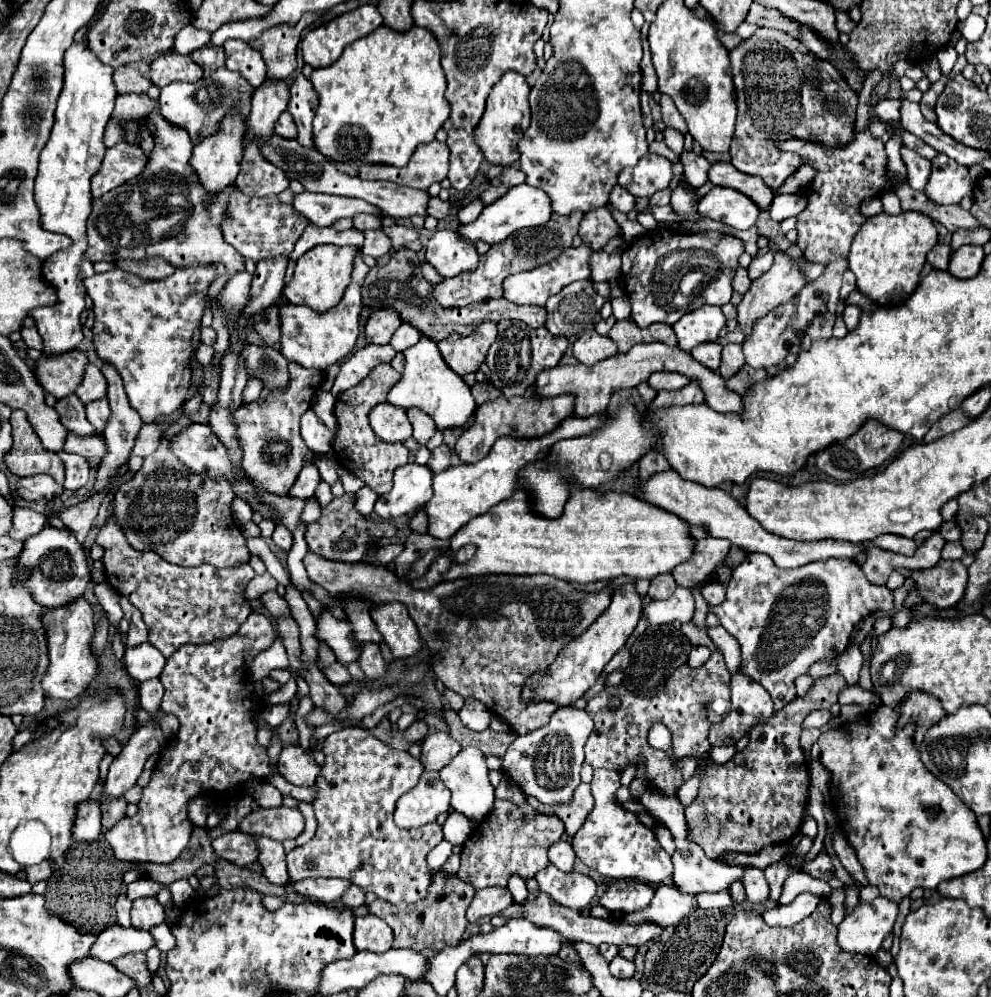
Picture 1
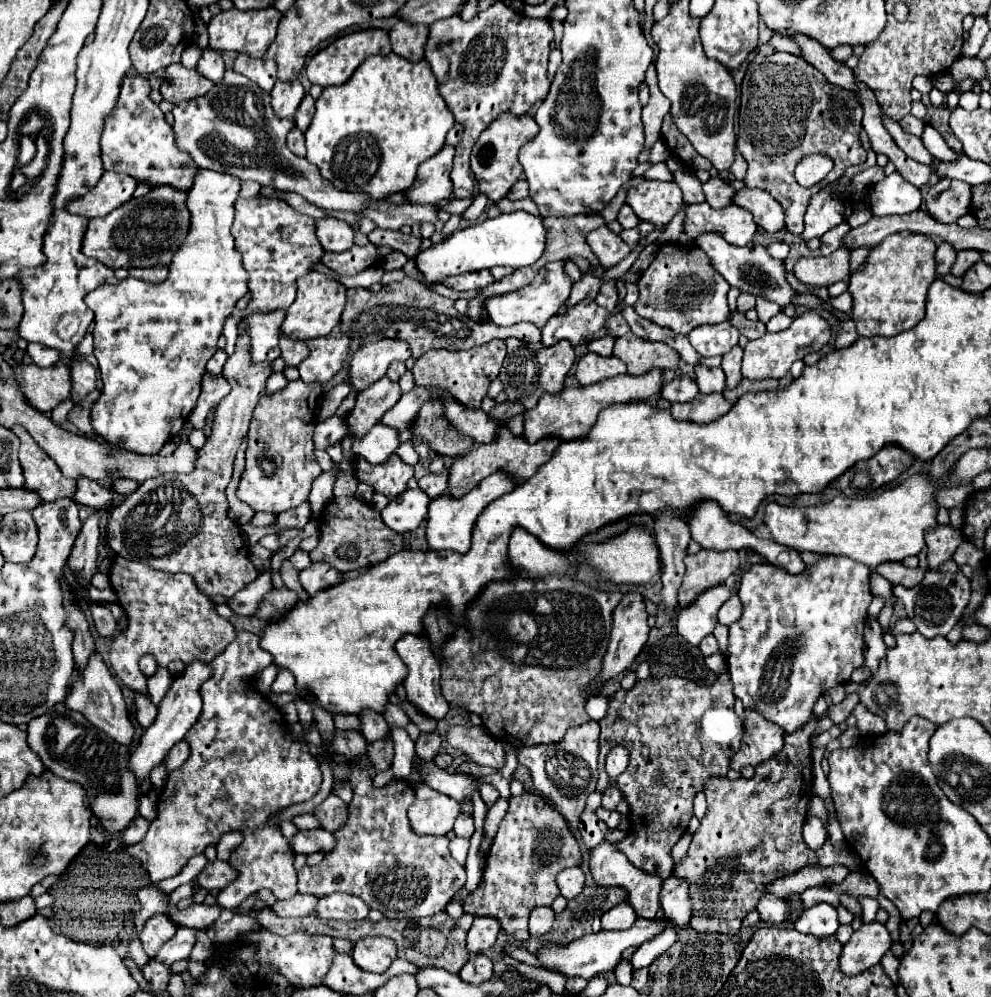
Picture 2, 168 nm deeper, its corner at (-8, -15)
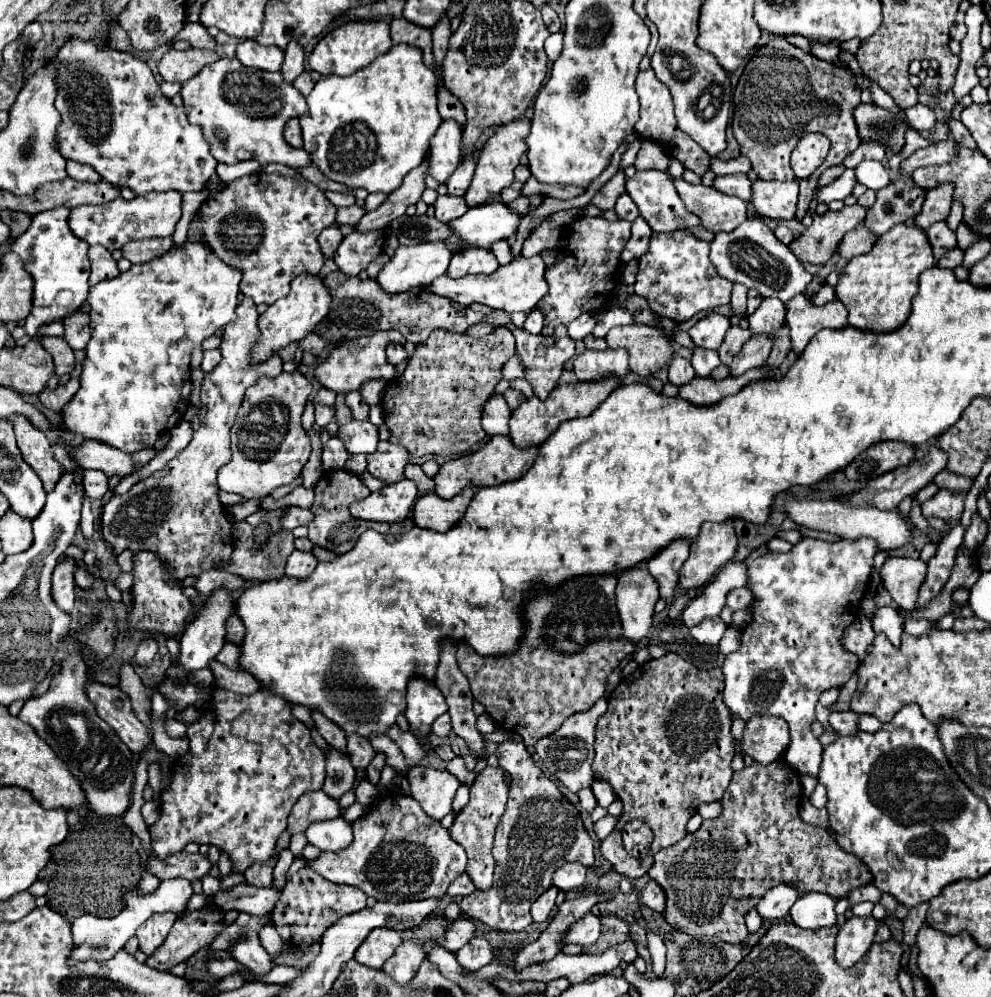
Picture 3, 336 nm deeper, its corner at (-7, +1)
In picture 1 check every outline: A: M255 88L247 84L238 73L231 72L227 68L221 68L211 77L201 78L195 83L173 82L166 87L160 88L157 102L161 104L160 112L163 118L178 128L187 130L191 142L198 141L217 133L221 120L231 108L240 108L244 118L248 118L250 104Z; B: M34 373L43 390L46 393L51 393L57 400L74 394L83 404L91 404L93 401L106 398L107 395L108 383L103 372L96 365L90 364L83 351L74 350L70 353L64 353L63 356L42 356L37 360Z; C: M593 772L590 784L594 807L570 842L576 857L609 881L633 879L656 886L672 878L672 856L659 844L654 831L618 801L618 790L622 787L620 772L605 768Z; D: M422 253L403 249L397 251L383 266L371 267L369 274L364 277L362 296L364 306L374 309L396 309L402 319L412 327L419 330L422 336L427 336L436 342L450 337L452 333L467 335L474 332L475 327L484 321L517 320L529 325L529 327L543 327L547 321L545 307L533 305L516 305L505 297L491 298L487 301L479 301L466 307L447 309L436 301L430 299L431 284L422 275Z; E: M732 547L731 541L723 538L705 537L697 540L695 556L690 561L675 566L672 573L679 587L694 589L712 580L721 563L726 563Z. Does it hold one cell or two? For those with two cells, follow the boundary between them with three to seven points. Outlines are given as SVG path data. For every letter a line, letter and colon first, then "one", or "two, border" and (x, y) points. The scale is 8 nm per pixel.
A: one
B: two, border (90, 364), (85, 368), (82, 374), (82, 381), (74, 393)
C: one
D: one
E: one

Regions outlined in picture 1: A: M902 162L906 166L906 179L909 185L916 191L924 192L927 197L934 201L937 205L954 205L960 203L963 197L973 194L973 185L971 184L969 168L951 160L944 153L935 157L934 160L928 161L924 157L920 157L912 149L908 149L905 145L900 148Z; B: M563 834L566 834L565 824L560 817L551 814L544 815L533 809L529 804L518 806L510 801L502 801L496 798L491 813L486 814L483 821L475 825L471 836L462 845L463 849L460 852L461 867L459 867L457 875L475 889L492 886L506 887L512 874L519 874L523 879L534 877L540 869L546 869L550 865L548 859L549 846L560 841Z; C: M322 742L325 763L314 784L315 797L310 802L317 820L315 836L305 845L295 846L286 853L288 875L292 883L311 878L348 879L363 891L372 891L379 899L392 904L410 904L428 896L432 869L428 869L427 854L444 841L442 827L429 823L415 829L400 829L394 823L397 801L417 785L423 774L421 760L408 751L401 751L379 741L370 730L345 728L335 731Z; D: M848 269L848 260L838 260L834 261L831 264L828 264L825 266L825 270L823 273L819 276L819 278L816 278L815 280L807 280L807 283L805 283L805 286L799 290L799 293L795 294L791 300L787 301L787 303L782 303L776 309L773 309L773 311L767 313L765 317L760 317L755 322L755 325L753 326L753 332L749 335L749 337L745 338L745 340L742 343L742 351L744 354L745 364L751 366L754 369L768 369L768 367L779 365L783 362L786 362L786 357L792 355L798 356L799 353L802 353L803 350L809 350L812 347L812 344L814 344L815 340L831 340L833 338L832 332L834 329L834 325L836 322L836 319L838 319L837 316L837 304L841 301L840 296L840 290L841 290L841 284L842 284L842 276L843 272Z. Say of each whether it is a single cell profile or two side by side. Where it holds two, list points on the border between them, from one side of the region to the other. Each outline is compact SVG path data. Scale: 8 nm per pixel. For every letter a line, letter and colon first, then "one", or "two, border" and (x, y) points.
A: two, border (931, 161), (929, 180), (924, 188), (924, 192)
B: one
C: one
D: one

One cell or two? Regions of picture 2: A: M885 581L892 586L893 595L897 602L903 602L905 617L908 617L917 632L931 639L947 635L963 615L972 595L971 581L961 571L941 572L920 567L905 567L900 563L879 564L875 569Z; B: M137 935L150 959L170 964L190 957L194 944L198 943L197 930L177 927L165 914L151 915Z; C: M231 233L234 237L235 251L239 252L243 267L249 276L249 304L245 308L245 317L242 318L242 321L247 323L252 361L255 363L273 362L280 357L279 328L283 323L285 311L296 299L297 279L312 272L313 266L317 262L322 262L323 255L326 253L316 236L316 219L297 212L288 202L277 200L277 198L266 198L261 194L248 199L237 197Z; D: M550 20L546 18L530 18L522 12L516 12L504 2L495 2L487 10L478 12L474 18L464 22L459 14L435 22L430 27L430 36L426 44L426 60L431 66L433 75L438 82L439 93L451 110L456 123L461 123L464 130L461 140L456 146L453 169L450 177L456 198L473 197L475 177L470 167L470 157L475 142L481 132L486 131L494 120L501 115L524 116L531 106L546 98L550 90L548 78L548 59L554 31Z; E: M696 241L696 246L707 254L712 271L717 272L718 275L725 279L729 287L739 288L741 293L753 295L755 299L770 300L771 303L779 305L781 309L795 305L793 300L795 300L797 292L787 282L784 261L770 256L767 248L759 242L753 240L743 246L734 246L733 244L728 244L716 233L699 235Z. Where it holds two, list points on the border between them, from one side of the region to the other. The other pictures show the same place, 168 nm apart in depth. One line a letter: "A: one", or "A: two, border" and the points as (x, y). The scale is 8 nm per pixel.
A: two, border (927, 570), (922, 579), (912, 587), (892, 587)
B: two, border (178, 927), (171, 939), (156, 952), (155, 957)
C: two, border (284, 311), (273, 310), (250, 314), (245, 317)
D: one
E: one

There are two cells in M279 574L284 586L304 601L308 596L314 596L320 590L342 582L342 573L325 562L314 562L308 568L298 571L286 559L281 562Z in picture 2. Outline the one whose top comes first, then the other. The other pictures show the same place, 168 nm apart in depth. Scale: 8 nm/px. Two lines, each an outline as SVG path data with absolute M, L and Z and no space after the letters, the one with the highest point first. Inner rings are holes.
M288 559L281 562L281 567L279 568L279 574L283 578L284 586L293 590L297 594L298 599L304 600L308 598L308 594L302 591L301 584L299 583L298 574L299 571L293 568L291 562Z
M314 562L299 571L298 579L302 591L308 596L314 596L324 588L342 582L342 573L325 562Z

